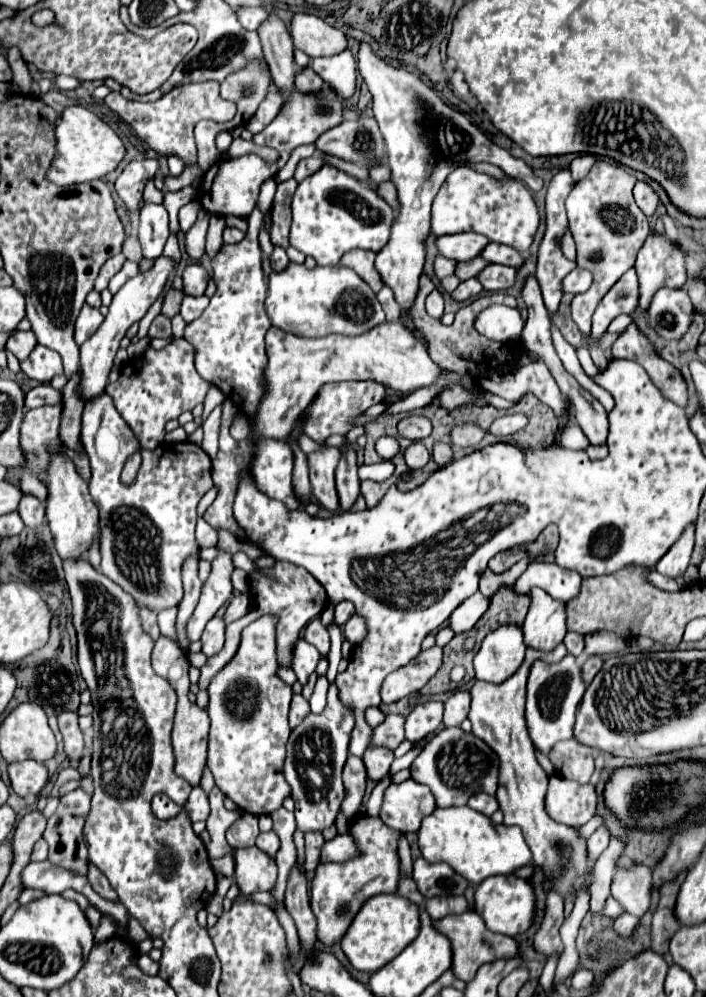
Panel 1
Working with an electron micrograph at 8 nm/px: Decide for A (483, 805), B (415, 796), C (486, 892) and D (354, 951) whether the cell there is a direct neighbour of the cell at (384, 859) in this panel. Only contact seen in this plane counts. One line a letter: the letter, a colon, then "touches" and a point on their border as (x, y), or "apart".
A: apart
B: touches (389, 826)
C: apart
D: touches (361, 908)

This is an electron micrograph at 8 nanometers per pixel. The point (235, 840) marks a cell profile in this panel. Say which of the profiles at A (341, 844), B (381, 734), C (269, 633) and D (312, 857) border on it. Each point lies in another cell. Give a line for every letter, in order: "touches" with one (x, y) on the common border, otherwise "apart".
A: apart
B: apart
C: touches (251, 813)
D: apart

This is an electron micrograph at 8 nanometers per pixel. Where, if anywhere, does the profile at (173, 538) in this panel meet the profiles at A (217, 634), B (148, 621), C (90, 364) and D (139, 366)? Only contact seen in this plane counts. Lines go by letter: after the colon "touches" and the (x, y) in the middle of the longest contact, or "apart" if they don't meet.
A: apart
B: touches (149, 608)
C: touches (94, 398)
D: touches (129, 426)

